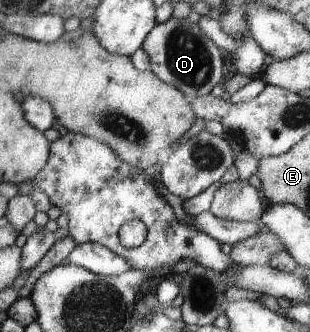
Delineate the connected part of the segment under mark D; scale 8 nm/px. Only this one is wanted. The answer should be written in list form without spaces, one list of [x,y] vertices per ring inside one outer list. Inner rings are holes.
[[[172,18],[158,24],[148,35],[142,49],[150,58],[150,70],[154,71],[162,81],[180,89],[190,99],[209,95],[224,77],[223,49],[212,42],[212,39],[198,27],[196,21]]]

